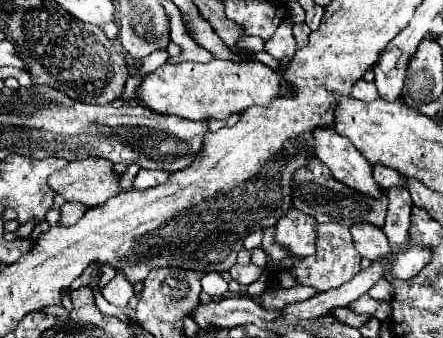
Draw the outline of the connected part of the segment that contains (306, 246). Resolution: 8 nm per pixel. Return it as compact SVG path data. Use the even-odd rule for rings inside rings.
M290 209L276 225L276 241L298 255L312 255L316 245L316 231L314 219L306 217L306 213L298 209Z

